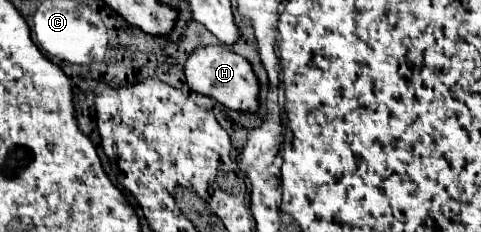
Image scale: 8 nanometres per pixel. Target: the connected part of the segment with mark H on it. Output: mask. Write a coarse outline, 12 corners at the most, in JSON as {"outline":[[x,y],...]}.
{"outline":[[220,45],[196,47],[190,89],[234,111],[256,111],[250,63]]}

